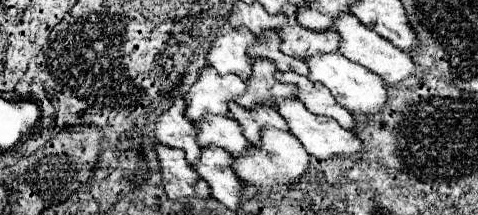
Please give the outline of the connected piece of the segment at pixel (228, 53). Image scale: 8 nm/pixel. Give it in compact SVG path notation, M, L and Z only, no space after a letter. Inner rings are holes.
M227 23L221 27L221 33L211 45L207 59L221 75L235 73L241 79L249 79L253 75L253 59L249 57L247 49L253 45L253 41L257 41L257 37L249 29L231 27Z

